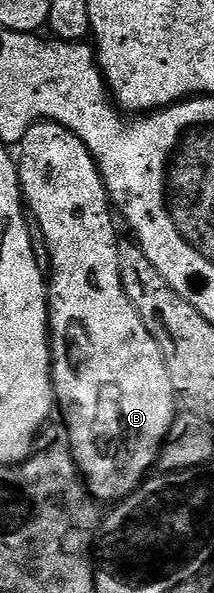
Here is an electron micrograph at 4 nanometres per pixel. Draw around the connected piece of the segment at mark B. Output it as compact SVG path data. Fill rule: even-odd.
M43 119L23 130L18 152L20 152L20 157L18 153L18 172L22 197L30 213L36 216L38 223L42 225L42 232L46 237L46 247L49 248L50 276L47 278L46 284L48 287L48 331L52 347L52 392L54 401L58 406L58 413L60 411L61 415L64 416L64 425L68 428L69 443L67 442L67 444L70 446L72 458L76 461L76 467L80 470L81 478L86 482L87 492L91 496L93 493L96 497L114 497L113 499L116 499L129 488L128 468L135 463L136 456L139 453L146 452L147 449L154 448L167 435L168 428L172 425L172 416L176 413L178 397L173 390L172 380L168 378L164 356L154 339L154 335L150 335L146 323L142 323L138 311L130 303L130 299L122 287L122 275L118 267L118 251L120 250L121 238L116 237L116 225L112 222L114 209L110 204L108 188L104 186L104 180L100 178L100 171L96 167L96 161L92 158L91 151L84 146L82 139L65 125Z

